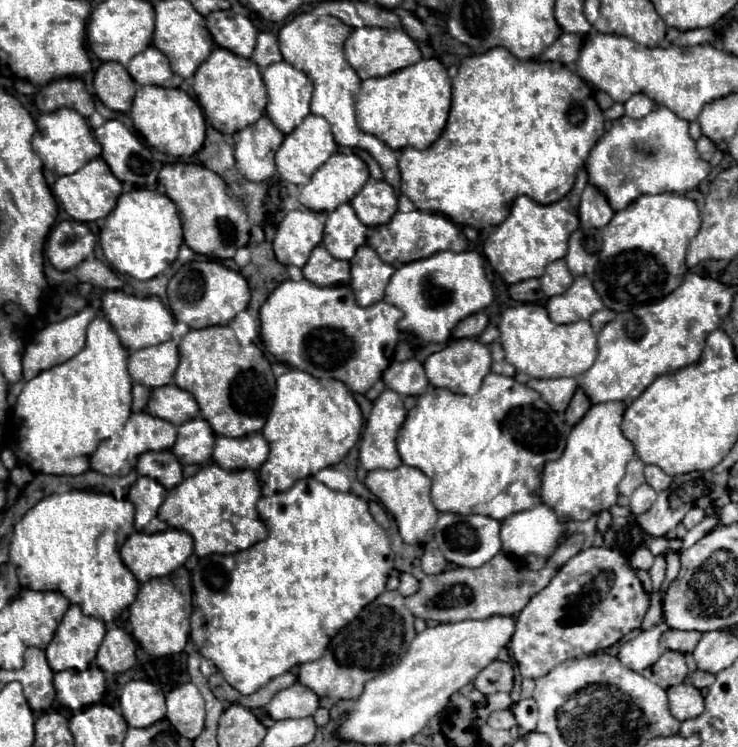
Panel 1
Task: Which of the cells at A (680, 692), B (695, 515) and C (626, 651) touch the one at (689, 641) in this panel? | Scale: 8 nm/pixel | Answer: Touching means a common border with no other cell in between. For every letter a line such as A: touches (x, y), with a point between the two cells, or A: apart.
A: apart
B: apart
C: touches (660, 639)

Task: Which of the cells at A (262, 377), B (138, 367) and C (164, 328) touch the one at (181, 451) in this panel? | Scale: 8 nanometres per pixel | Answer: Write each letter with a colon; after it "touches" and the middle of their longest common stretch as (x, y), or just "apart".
A: touches (208, 425)
B: apart
C: apart

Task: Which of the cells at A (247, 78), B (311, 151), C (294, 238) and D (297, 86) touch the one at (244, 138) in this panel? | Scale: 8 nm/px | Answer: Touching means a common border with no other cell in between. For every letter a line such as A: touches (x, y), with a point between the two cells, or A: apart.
A: touches (249, 125)
B: touches (274, 155)
C: apart
D: touches (273, 125)

